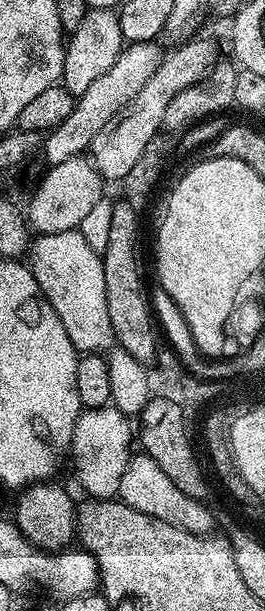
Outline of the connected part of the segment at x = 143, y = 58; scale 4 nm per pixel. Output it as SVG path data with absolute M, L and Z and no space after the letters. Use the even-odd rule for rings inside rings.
M132 41L124 44L120 54L117 55L116 62L113 63L103 75L98 76L97 79L93 79L93 83L90 83L85 94L85 100L76 100L72 107L72 111L65 121L46 134L45 149L47 145L46 164L48 166L60 165L68 161L70 157L78 157L86 154L88 150L90 150L91 142L94 137L97 136L98 132L101 131L139 91L141 91L141 87L143 87L145 83L153 78L153 73L157 71L158 65L163 61L165 56L164 50L159 50L157 46L158 44L156 44L155 41Z

